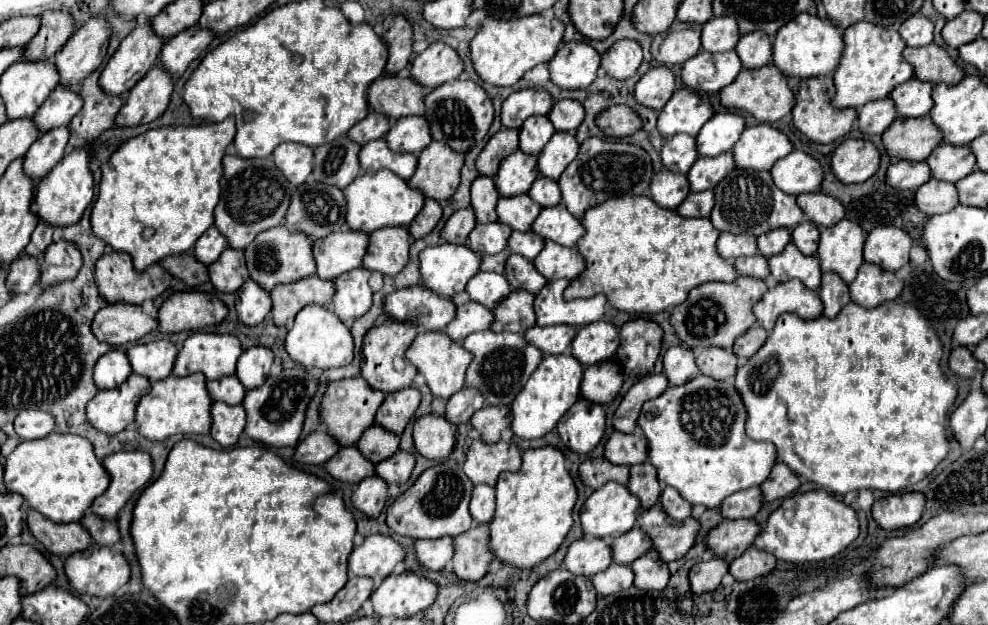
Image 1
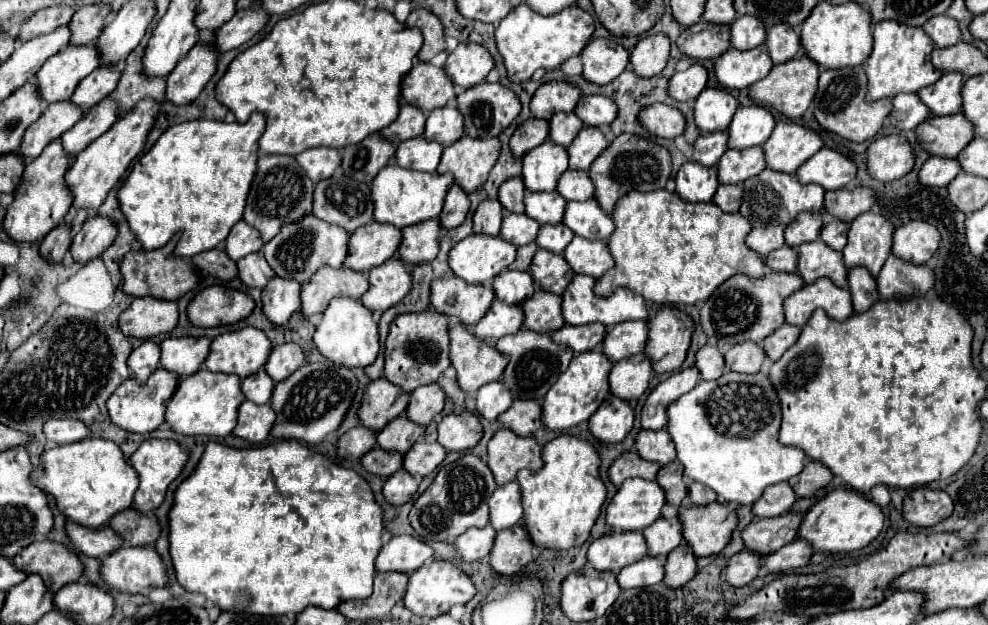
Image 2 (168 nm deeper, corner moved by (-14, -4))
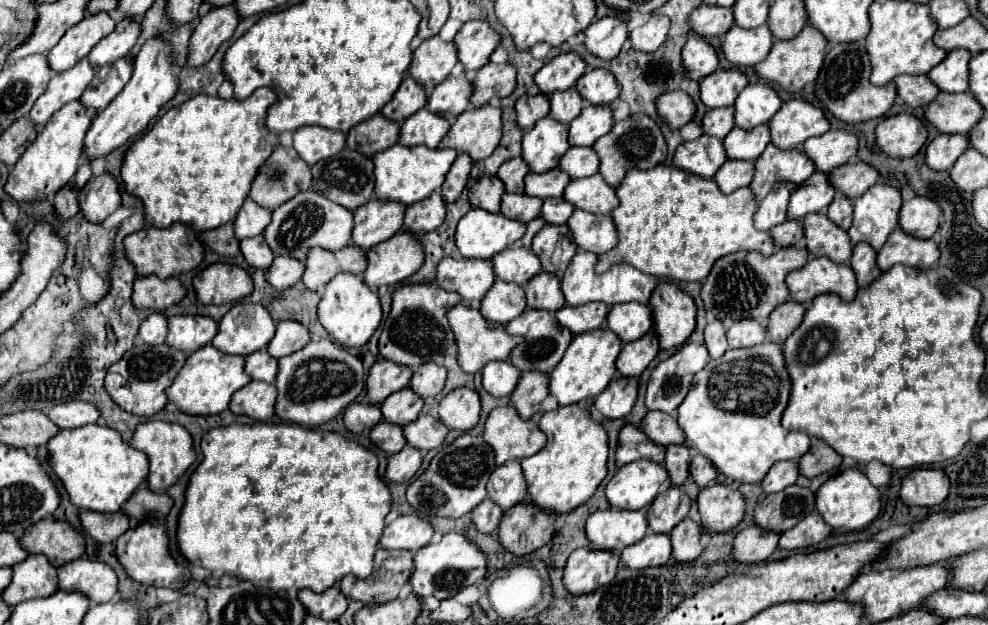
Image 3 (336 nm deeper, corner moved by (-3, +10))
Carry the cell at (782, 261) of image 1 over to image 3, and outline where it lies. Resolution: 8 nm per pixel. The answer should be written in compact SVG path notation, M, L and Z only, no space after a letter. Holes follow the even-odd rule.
M811 213L803 223L811 257L829 257L835 263L847 263L851 259L853 245L847 231L831 223L825 213Z

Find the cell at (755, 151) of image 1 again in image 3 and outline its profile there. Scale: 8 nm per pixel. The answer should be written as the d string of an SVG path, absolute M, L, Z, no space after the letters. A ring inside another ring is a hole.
M791 99L781 105L781 109L769 121L771 143L779 149L793 149L813 135L829 131L829 119L825 111L809 101Z

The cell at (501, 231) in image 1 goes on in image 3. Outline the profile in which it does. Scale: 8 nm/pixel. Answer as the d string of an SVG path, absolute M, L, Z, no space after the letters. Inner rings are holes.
M505 193L501 201L501 213L509 219L517 219L523 223L529 223L531 219L539 217L539 209L543 205L543 199L539 197L525 197L517 193Z

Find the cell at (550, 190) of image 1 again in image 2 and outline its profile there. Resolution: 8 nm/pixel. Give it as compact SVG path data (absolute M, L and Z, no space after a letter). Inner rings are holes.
M564 171L556 191L566 201L586 201L594 193L594 185L588 177L588 171Z

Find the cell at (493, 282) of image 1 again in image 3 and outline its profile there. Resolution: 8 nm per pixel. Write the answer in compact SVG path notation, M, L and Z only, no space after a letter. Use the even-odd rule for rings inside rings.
M511 247L503 253L497 253L493 257L493 267L499 279L517 283L521 287L525 287L531 277L541 273L539 257L535 257L535 253L525 247Z

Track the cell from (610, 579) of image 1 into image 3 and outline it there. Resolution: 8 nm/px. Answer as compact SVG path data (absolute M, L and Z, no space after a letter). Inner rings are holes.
M647 533L641 541L623 549L621 559L625 567L631 569L647 569L661 567L671 559L671 539L669 535Z

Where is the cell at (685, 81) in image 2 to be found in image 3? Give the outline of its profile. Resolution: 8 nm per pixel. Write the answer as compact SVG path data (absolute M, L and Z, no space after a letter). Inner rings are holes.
M691 35L683 47L683 65L691 79L701 81L719 67L719 57L709 41L699 35Z

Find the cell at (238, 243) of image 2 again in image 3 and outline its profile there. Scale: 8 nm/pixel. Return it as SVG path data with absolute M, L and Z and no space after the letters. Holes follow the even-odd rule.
M247 199L239 211L239 217L235 219L235 233L239 239L255 237L263 233L263 229L267 229L269 223L271 223L271 211Z

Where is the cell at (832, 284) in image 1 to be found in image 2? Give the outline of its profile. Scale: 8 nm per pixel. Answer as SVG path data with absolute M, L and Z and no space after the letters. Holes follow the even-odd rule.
M854 267L848 271L848 291L852 295L854 313L862 313L878 301L876 281L864 267Z

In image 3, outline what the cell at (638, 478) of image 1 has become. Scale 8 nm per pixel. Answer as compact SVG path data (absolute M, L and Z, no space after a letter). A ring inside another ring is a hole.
M667 445L667 457L665 457L665 469L669 471L669 477L673 485L683 485L689 477L689 449L685 445Z

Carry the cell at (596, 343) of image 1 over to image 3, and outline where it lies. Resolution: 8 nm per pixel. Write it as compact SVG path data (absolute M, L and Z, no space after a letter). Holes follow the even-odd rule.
M629 301L627 305L615 305L607 315L607 329L617 333L625 343L643 337L651 325L653 319L647 303Z

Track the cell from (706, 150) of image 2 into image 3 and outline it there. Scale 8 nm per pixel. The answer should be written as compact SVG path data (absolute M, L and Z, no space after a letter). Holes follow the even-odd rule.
M727 107L727 109L709 109L703 117L703 133L707 135L715 135L719 139L727 137L727 133L735 127L735 109Z

